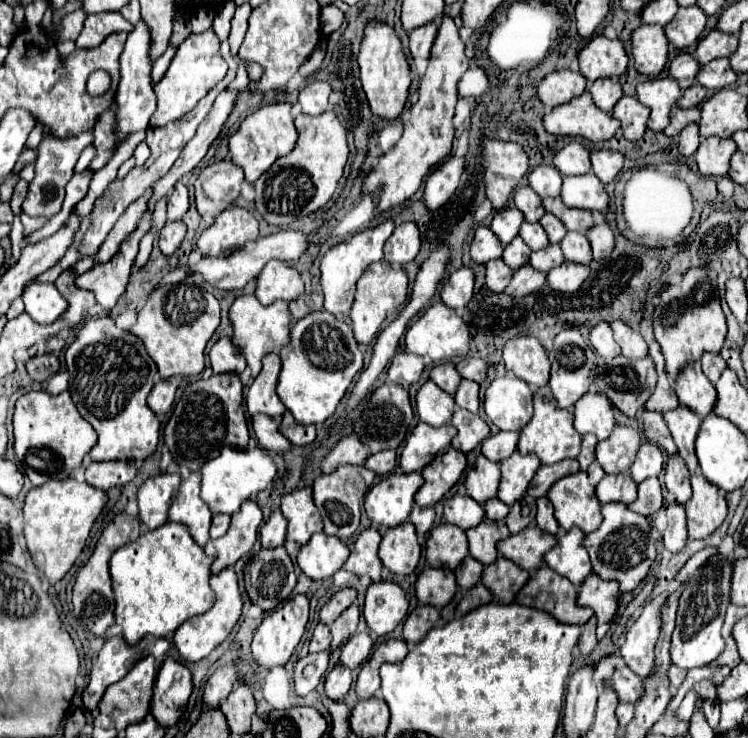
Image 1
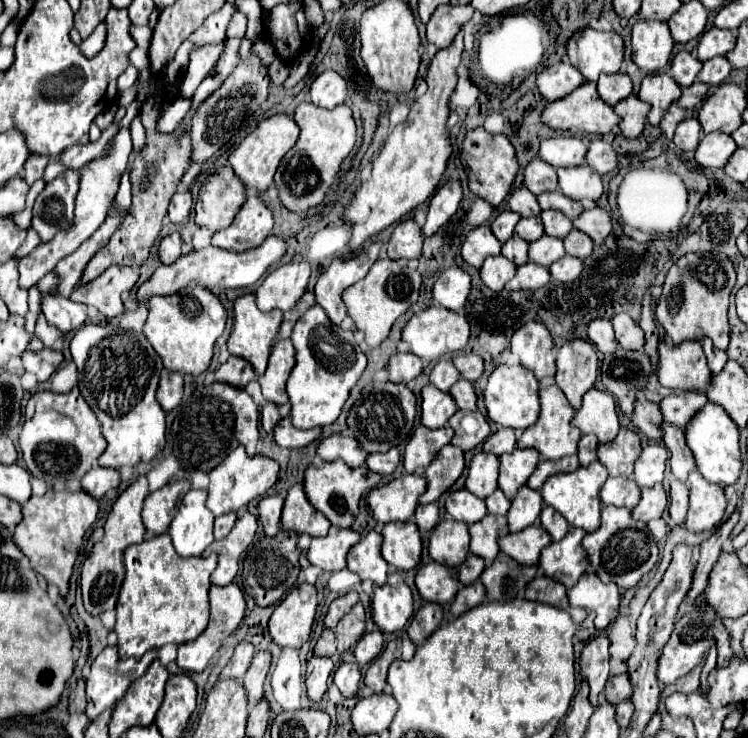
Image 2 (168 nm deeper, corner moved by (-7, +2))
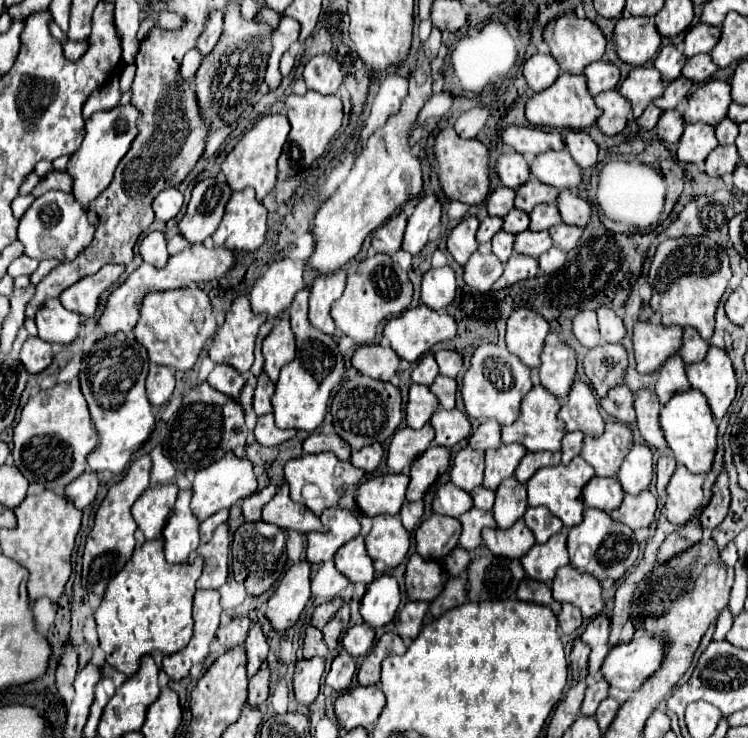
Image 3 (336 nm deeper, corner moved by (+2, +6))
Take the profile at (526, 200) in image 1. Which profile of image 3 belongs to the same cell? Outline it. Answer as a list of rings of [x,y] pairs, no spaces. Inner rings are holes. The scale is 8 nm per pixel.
[[[496,186],[486,198],[486,210],[490,216],[506,216],[514,208],[516,192],[506,186]]]

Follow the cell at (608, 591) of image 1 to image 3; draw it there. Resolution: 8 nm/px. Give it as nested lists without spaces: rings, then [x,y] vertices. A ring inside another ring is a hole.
[[[564,566],[556,572],[552,580],[552,594],[558,602],[570,602],[580,608],[582,616],[594,618],[602,612],[604,602],[600,596],[600,584],[596,578],[578,572],[572,566]]]

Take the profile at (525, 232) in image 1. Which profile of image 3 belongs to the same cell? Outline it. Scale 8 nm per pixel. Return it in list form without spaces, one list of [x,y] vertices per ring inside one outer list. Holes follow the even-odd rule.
[[[512,210],[508,212],[508,216],[504,216],[504,232],[512,232],[512,234],[520,234],[530,226],[530,218],[526,212],[522,210]]]

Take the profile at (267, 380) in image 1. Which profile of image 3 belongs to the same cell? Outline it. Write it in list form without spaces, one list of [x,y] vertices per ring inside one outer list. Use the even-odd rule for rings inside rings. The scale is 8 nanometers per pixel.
[[[284,314],[274,324],[270,334],[264,338],[264,372],[270,376],[272,382],[278,380],[278,374],[284,364],[288,364],[296,356],[296,342],[294,332],[290,328],[290,318]]]

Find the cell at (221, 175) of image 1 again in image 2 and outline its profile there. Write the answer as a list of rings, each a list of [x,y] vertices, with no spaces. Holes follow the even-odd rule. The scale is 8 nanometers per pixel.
[[[227,164],[215,170],[201,188],[201,196],[195,204],[195,220],[199,226],[207,226],[211,232],[223,230],[233,222],[243,202],[245,184],[237,180],[237,174]]]

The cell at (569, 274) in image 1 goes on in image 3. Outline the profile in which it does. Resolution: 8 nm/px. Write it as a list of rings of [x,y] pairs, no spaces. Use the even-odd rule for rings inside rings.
[[[552,246],[548,252],[544,252],[540,258],[538,258],[538,264],[544,272],[556,272],[560,266],[564,266],[566,262],[566,252]]]

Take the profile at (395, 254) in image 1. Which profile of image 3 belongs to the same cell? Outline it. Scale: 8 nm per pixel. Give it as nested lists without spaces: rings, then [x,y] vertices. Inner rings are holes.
[[[400,212],[400,214],[392,216],[384,226],[380,226],[372,234],[372,246],[374,246],[374,250],[382,252],[382,254],[396,254],[400,250],[400,244],[402,244],[406,220],[408,220],[406,214]]]

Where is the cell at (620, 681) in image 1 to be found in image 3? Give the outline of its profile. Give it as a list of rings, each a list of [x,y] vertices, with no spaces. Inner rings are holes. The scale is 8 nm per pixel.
[[[598,680],[596,684],[588,686],[580,714],[582,714],[582,716],[594,716],[598,704],[600,704],[606,696],[608,696],[608,684],[606,684],[606,680]]]

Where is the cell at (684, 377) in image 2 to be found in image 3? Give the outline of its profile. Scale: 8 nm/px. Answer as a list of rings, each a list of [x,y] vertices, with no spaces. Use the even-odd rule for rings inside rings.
[[[636,320],[632,344],[636,356],[636,370],[640,374],[650,374],[656,372],[670,356],[680,352],[682,328]]]

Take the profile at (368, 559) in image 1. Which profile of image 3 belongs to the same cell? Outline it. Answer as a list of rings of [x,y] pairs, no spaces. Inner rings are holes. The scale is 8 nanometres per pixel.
[[[356,536],[348,544],[344,544],[340,548],[340,552],[336,552],[334,562],[336,562],[338,572],[342,572],[354,584],[356,582],[370,584],[374,580],[374,566],[366,554],[366,546],[364,546],[362,536]]]

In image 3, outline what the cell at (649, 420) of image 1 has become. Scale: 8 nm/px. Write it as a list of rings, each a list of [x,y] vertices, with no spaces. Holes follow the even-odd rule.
[[[618,384],[608,392],[608,396],[600,398],[600,406],[614,418],[618,418],[624,424],[634,424],[636,422],[636,412],[634,412],[634,394],[626,384]]]

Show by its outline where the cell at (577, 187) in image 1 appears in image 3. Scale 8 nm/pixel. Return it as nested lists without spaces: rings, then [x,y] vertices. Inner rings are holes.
[[[566,150],[560,152],[544,152],[534,158],[530,164],[530,172],[544,184],[554,186],[558,190],[576,188],[582,180],[582,170],[578,164],[568,156]]]

